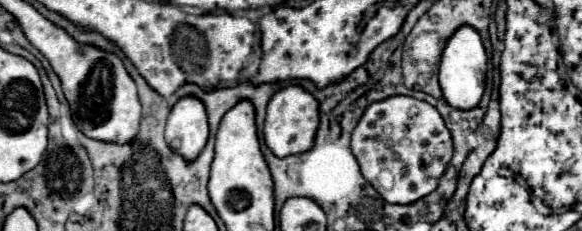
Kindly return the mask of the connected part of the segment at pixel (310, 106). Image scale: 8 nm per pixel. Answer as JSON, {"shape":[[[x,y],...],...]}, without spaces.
{"shape":[[[289,85],[273,95],[267,106],[267,117],[263,125],[263,137],[267,147],[279,147],[281,159],[309,151],[313,147],[315,131],[319,127],[319,103],[301,87]]]}

